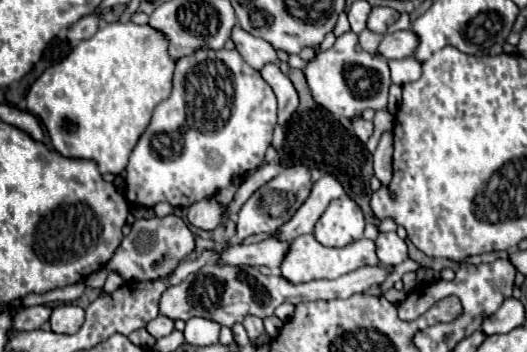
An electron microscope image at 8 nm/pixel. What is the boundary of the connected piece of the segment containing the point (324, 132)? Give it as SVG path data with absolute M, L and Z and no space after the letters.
M291 69L289 79L299 93L299 101L301 101L299 109L303 113L297 111L295 117L289 121L287 131L285 131L287 137L285 137L285 143L281 147L279 161L283 165L305 165L307 169L315 167L323 173L335 175L343 183L343 189L347 191L347 195L363 209L365 221L379 225L379 221L375 219L375 215L369 209L369 197L371 197L369 179L373 175L371 153L363 147L363 143L359 143L359 139L349 129L345 129L337 121L329 121L329 113L323 113L321 107L315 107L315 101L311 97L311 91L307 87L307 81L305 81L305 75L301 69Z

